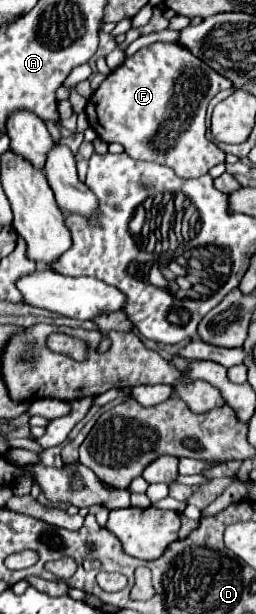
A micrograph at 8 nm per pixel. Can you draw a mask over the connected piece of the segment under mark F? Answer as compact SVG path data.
M158 41L136 51L102 81L102 85L88 99L86 115L88 115L90 127L98 133L102 141L120 143L130 157L166 165L184 179L200 177L208 173L210 167L224 163L226 159L226 153L218 149L216 143L206 139L204 117L206 117L206 107L210 99L218 91L228 87L232 87L232 83L226 77L218 75L216 71L210 71L210 67L204 65L198 57L194 57L186 47L178 43Z

